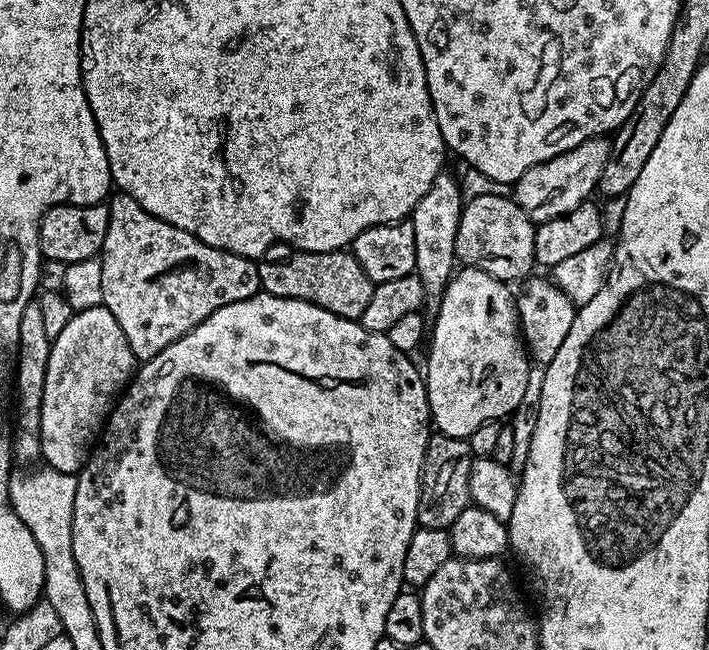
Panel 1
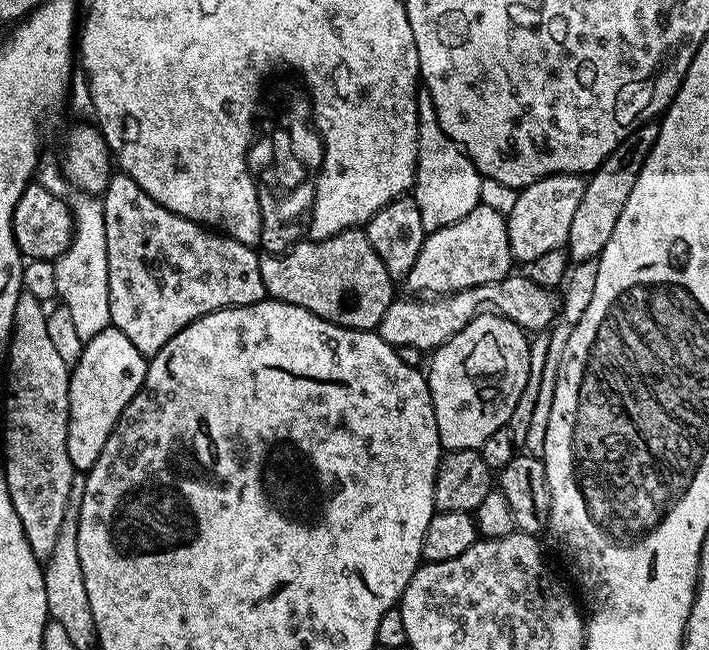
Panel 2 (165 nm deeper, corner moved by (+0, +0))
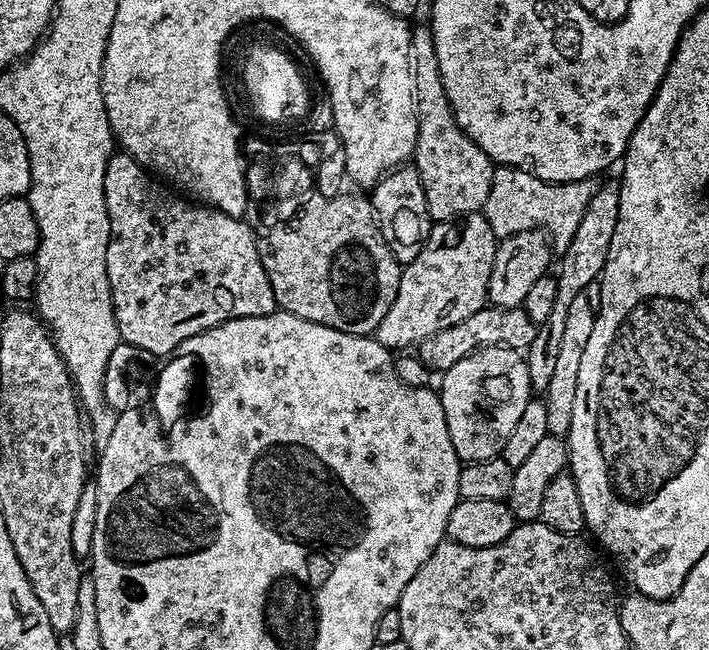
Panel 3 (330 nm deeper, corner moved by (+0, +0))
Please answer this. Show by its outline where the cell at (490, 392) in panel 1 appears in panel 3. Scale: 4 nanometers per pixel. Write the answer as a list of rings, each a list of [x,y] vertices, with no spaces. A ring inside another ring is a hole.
[[[495,344],[489,348],[478,348],[460,362],[454,362],[448,371],[443,373],[444,380],[438,387],[438,395],[442,402],[442,410],[446,414],[446,426],[450,430],[450,442],[454,442],[454,450],[461,461],[491,460],[499,457],[506,446],[506,438],[514,431],[518,418],[522,418],[522,410],[526,410],[534,393],[531,388],[527,362],[517,349],[504,348]]]

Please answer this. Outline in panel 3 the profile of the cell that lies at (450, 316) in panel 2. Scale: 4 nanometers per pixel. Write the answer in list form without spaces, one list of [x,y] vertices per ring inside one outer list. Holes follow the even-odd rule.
[[[485,306],[479,308],[474,315],[454,324],[444,330],[438,330],[436,334],[430,334],[421,340],[418,345],[418,355],[421,362],[433,373],[443,374],[448,371],[454,362],[460,362],[478,348],[489,348],[500,344],[504,348],[525,350],[533,341],[537,324],[530,322],[530,318],[524,313],[523,307],[498,308]]]

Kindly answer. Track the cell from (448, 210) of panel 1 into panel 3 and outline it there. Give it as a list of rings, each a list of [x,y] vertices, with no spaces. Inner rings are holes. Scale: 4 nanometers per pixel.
[[[427,27],[412,28],[412,71],[416,73],[418,105],[414,167],[420,173],[428,215],[433,221],[439,222],[467,212],[479,212],[490,194],[494,165],[483,150],[456,125],[452,117],[452,108],[448,105],[440,81],[432,34]]]

